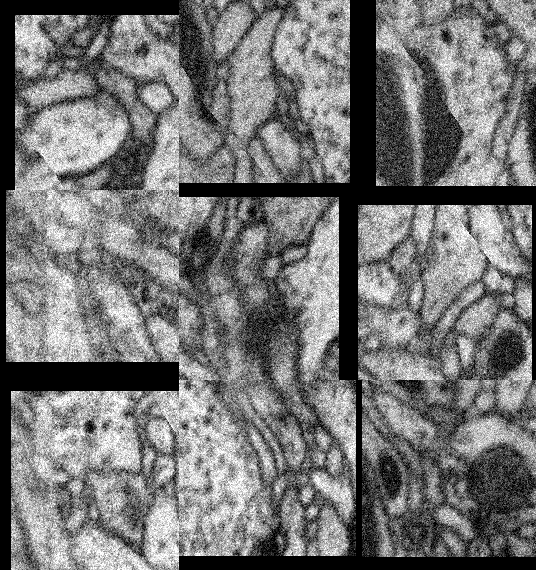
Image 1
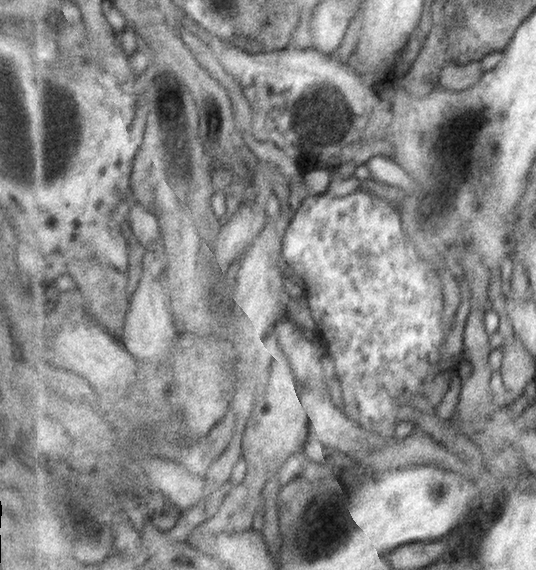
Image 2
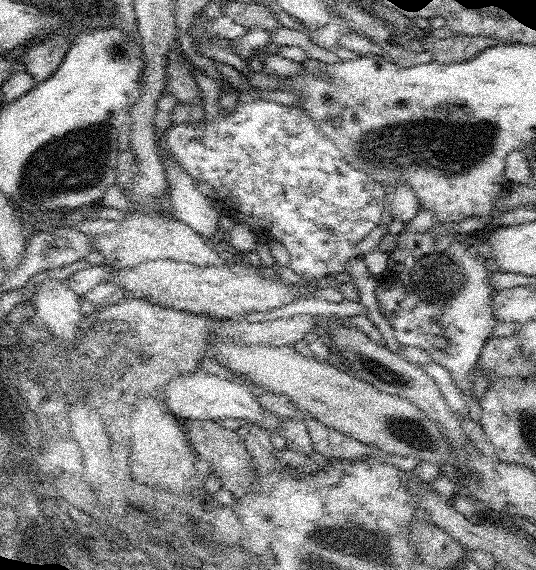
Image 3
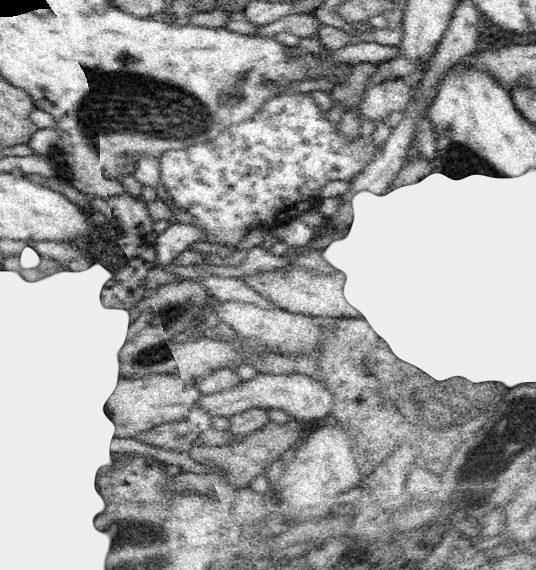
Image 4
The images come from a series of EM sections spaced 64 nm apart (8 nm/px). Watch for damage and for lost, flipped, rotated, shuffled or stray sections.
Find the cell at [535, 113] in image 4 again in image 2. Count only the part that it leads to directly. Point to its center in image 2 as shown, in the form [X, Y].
[414, 559]

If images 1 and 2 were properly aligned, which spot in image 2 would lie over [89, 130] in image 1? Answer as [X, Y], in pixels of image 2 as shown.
[436, 498]

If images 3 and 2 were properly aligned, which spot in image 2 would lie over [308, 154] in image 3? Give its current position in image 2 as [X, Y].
[400, 278]

